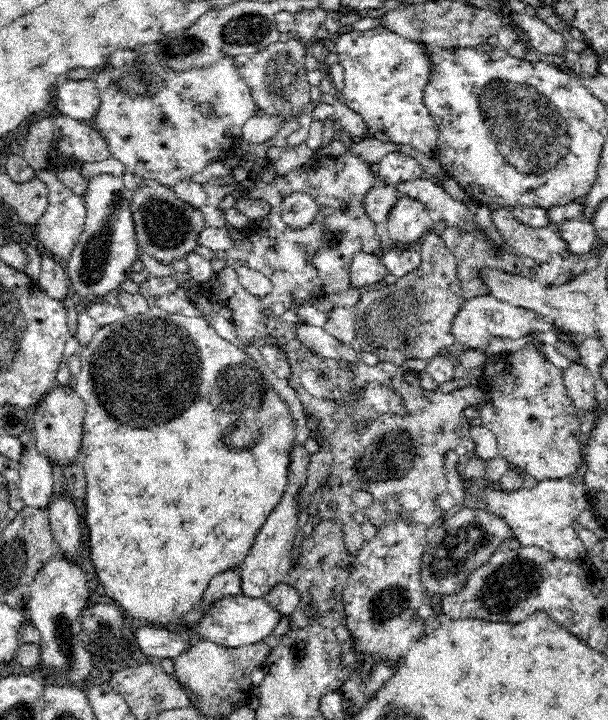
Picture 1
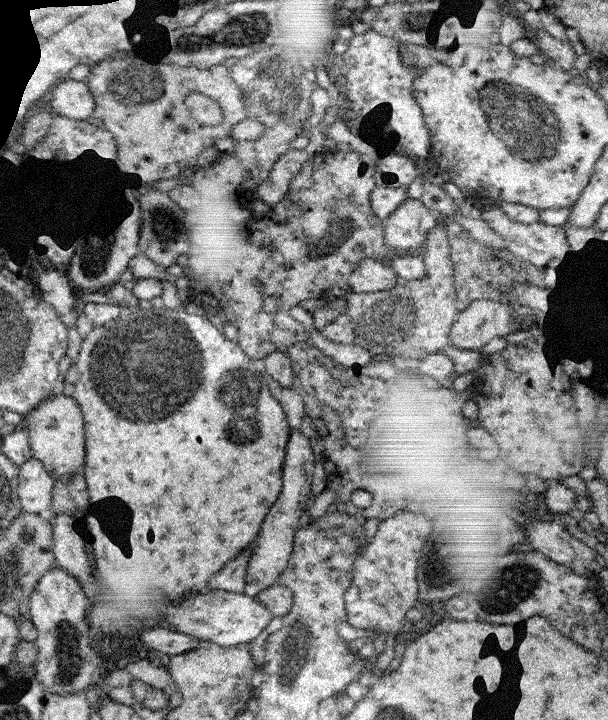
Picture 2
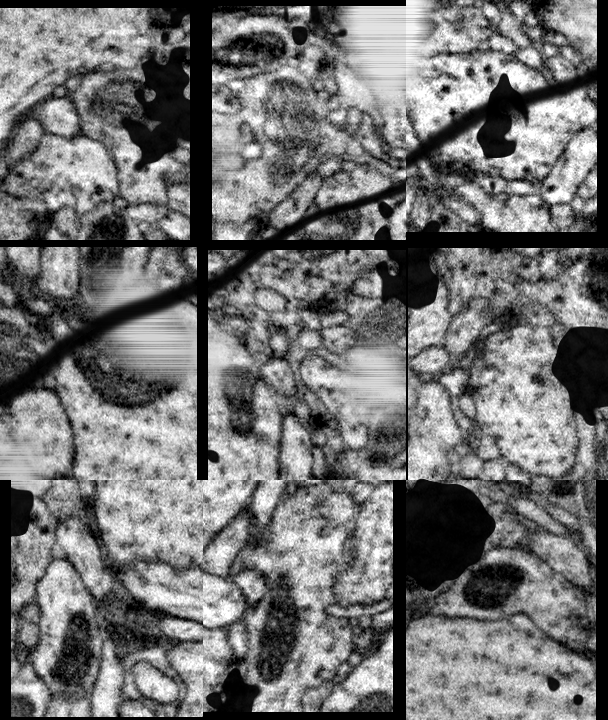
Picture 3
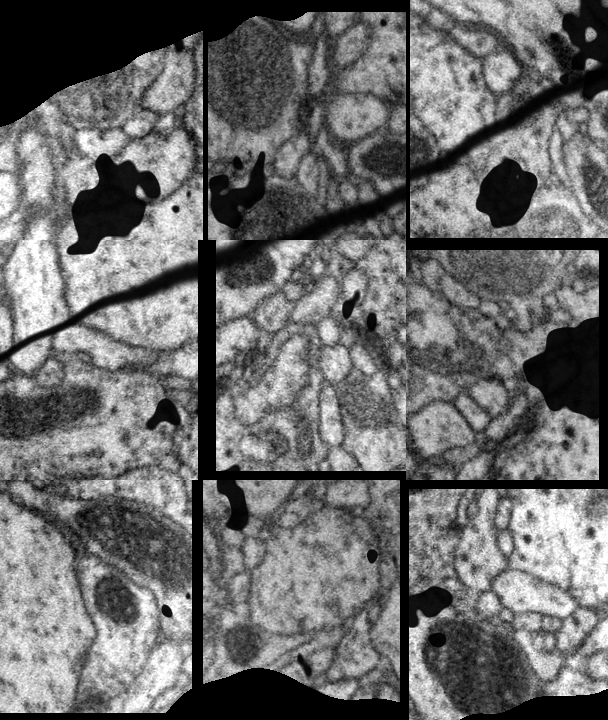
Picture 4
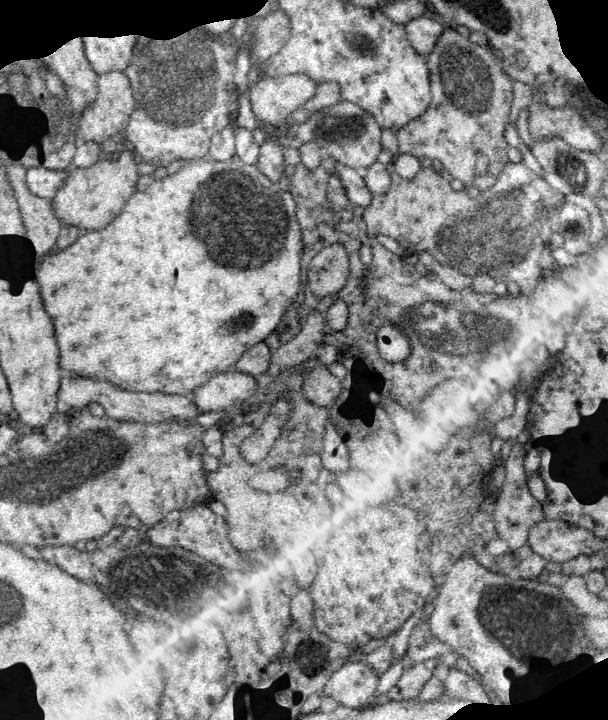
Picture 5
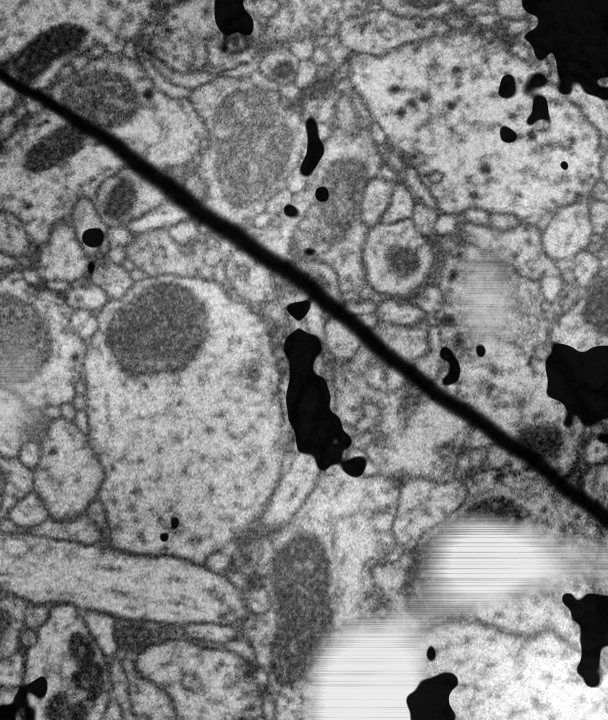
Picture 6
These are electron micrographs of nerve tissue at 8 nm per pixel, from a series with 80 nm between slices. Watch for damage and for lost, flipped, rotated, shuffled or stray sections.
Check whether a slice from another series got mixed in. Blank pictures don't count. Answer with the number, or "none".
none

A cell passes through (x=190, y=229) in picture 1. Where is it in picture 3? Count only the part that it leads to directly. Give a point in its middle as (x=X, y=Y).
(x=166, y=270)

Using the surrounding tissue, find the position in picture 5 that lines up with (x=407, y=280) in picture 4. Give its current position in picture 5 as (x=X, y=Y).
(x=404, y=274)

